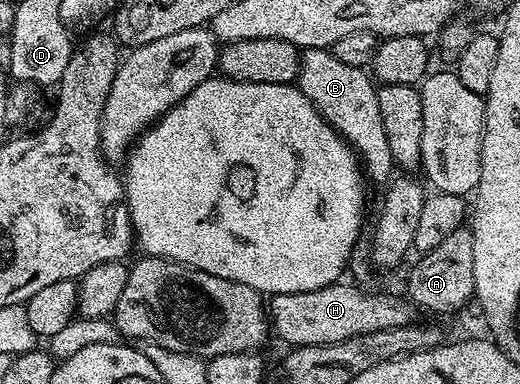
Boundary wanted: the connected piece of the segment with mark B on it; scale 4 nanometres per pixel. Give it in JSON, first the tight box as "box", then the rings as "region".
{"box":[295,47,394,183],"region":[[[306,47],[301,53],[300,72],[295,83],[324,119],[357,151],[362,169],[370,181],[386,183],[394,173],[393,157],[379,111],[378,87],[360,66],[349,65],[324,47]]]}

